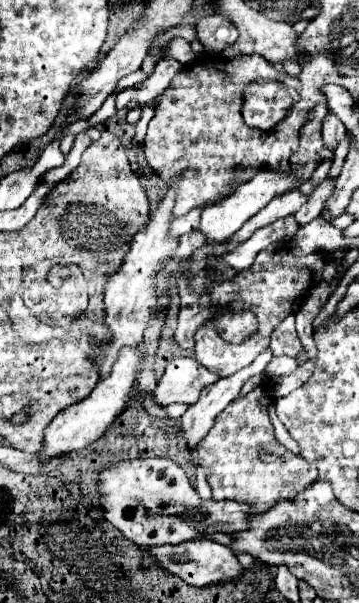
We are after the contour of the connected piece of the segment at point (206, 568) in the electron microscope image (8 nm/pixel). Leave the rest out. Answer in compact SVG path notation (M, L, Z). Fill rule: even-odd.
M198 537L180 545L162 545L162 547L150 547L148 549L156 561L160 561L160 569L166 571L168 575L178 577L180 581L184 581L190 587L210 587L210 585L226 585L226 583L234 583L238 581L246 569L240 565L240 561L236 559L234 551L226 545L220 545L212 539L206 537Z

